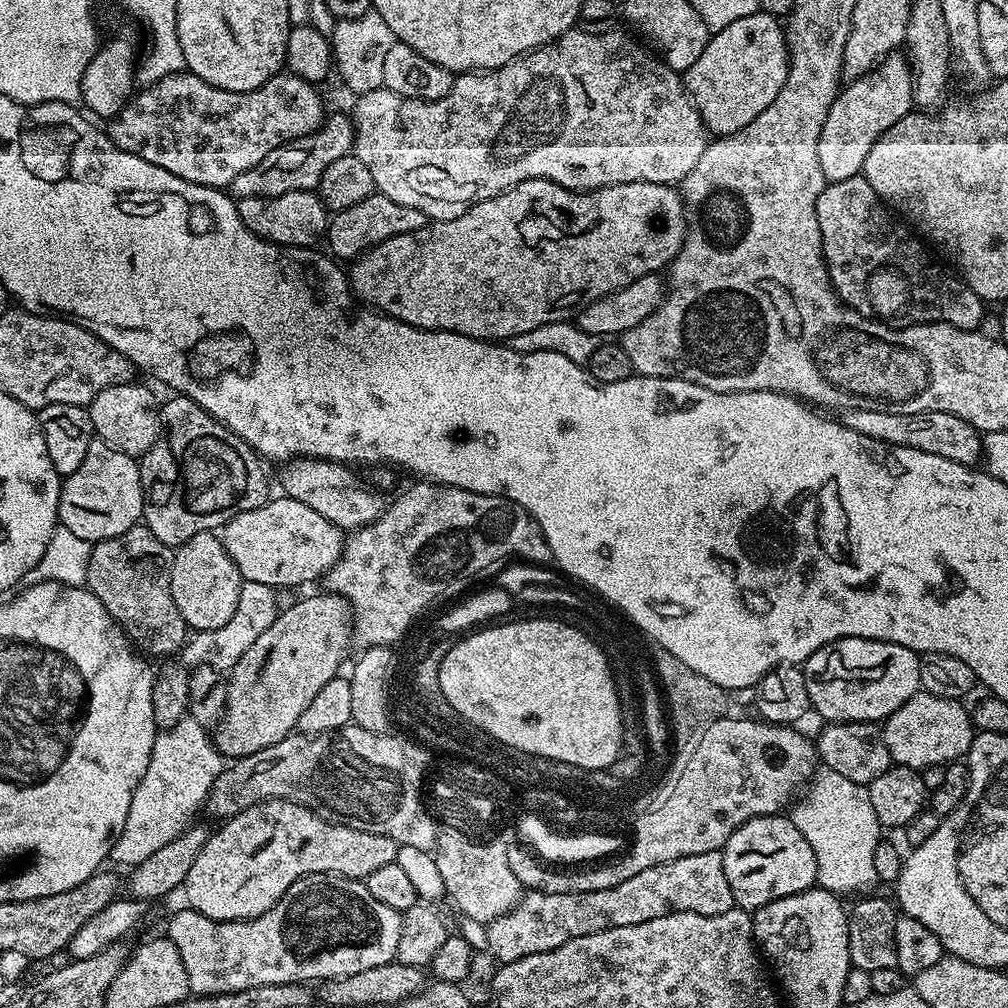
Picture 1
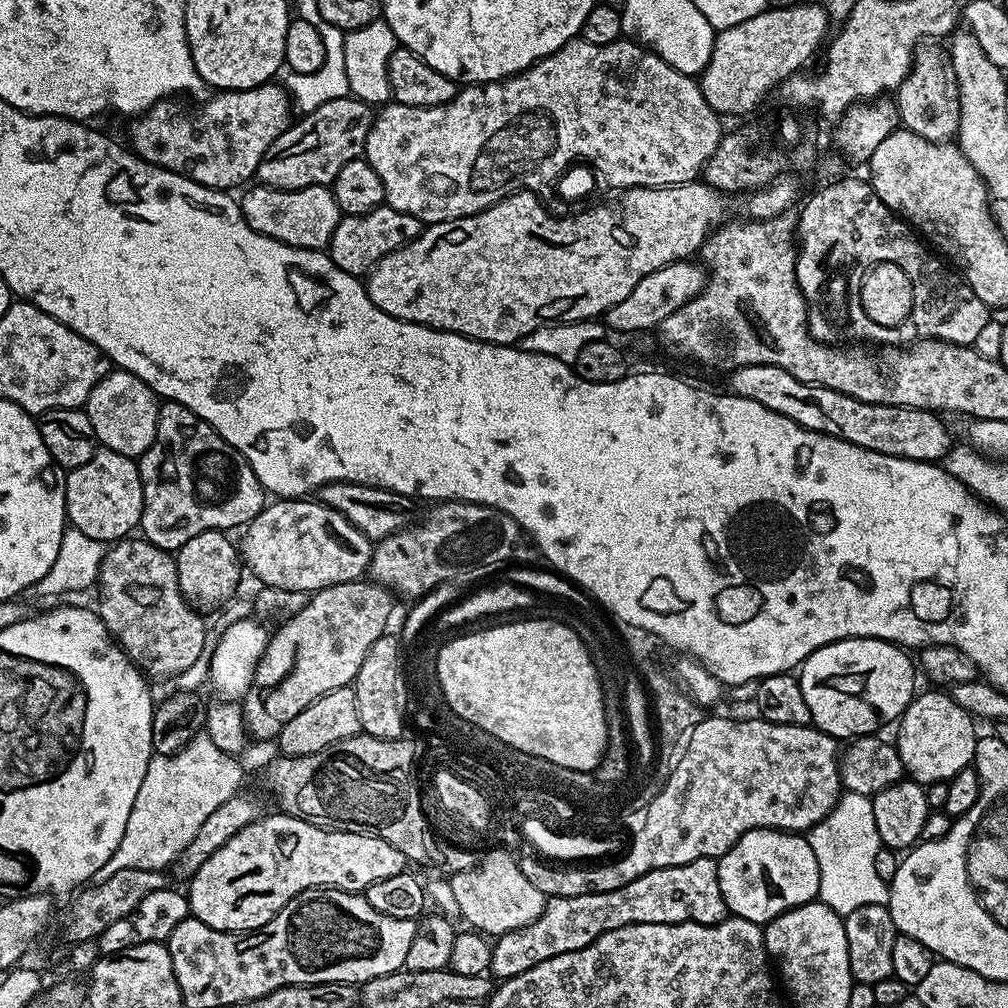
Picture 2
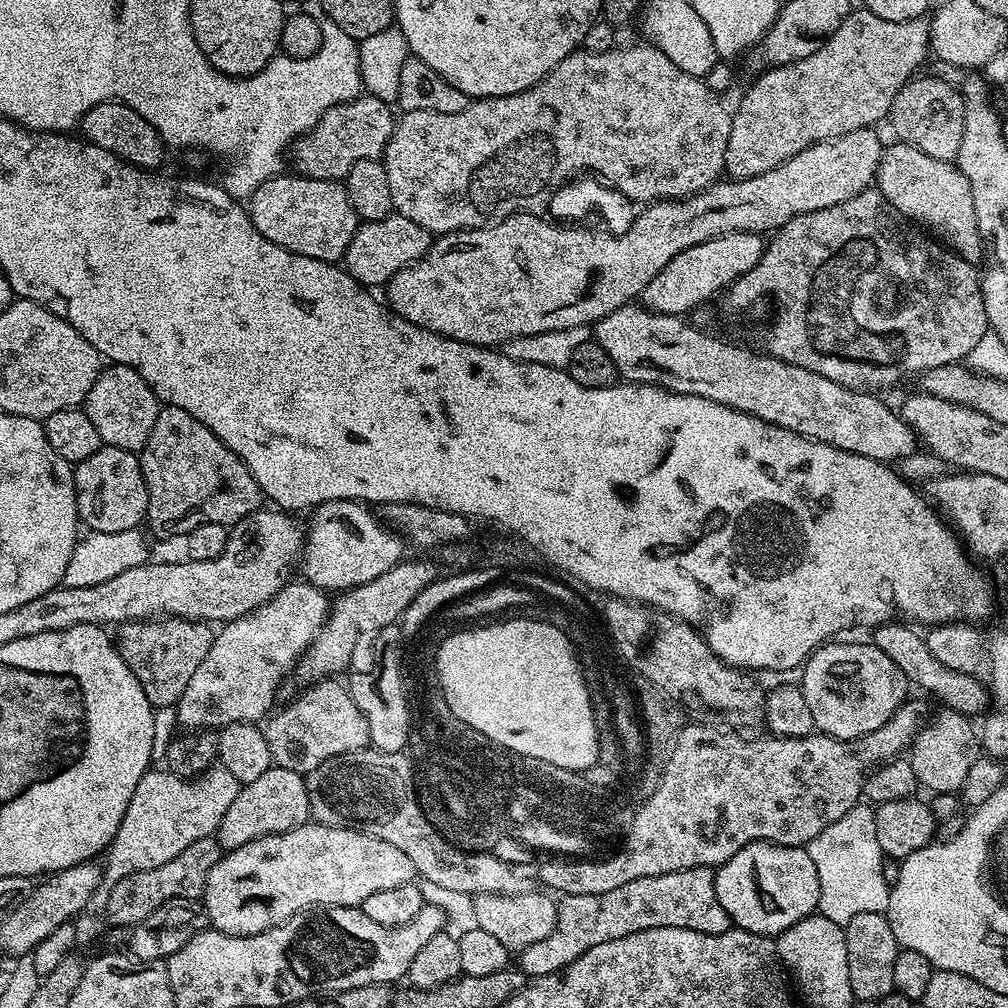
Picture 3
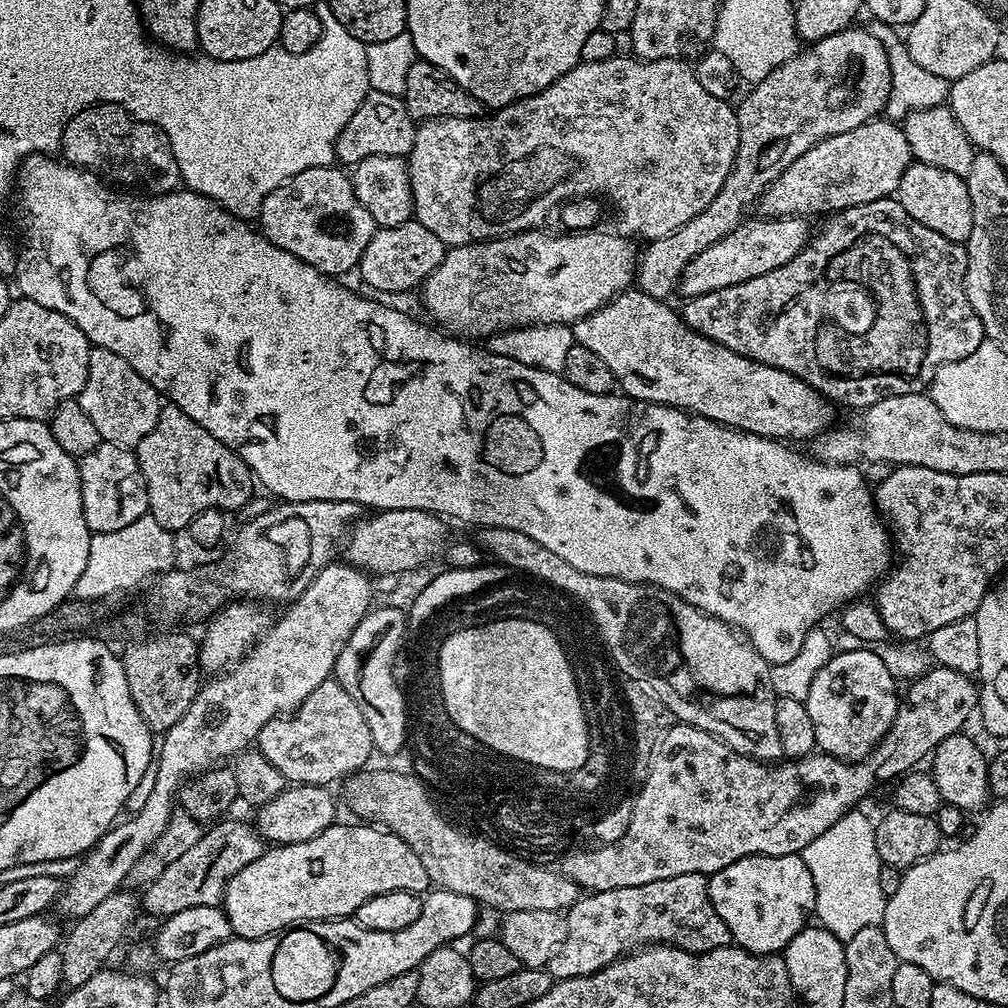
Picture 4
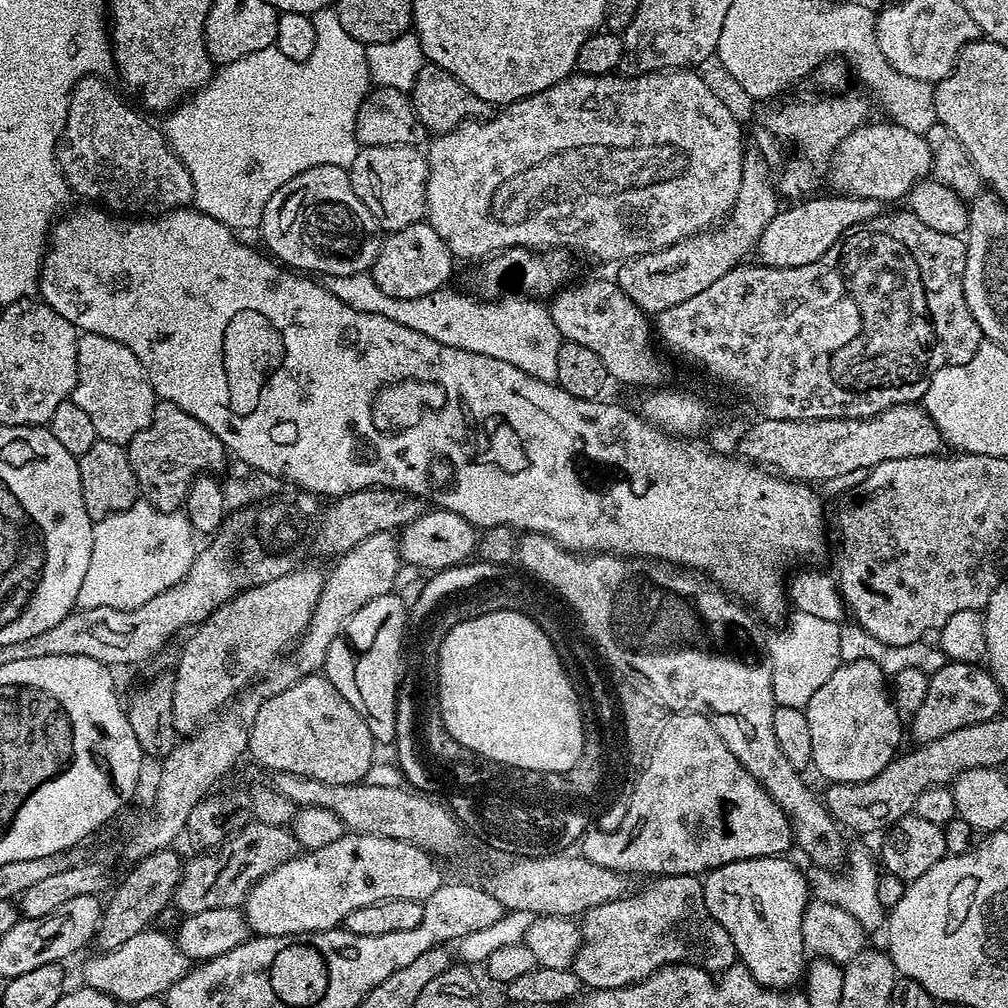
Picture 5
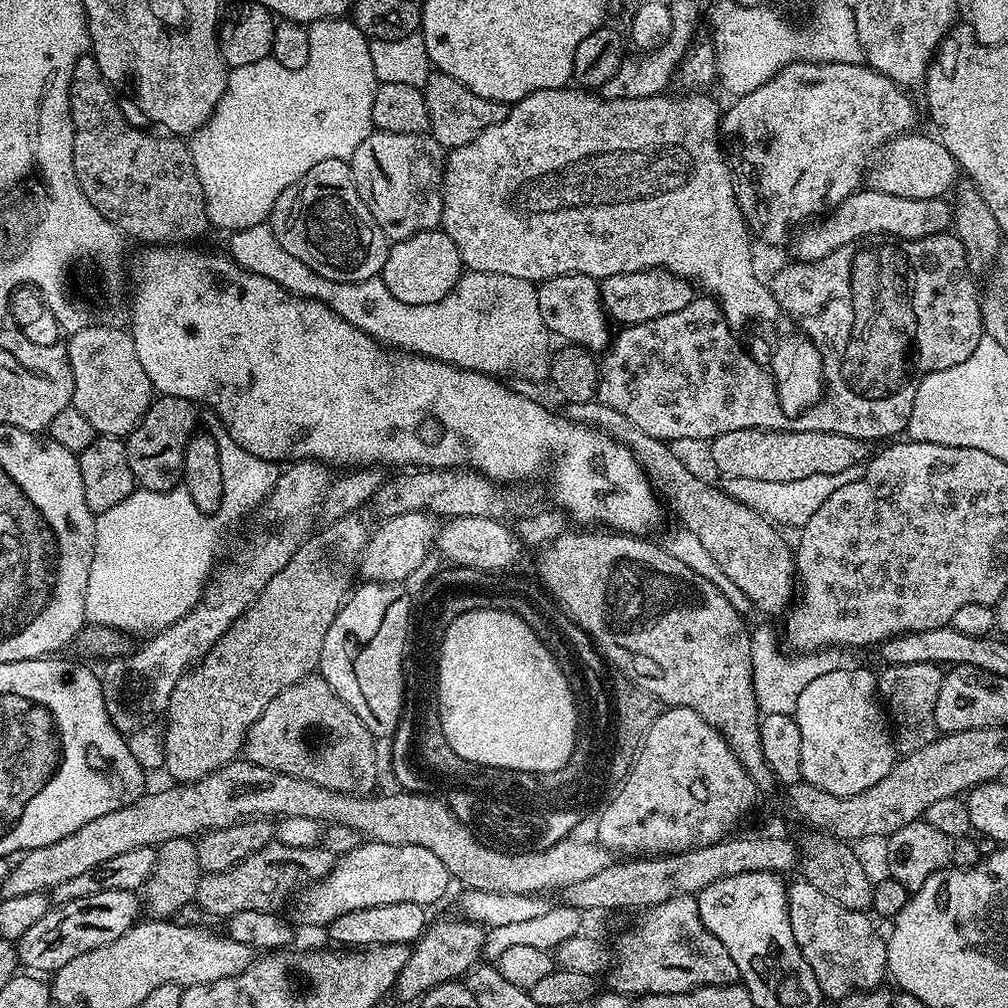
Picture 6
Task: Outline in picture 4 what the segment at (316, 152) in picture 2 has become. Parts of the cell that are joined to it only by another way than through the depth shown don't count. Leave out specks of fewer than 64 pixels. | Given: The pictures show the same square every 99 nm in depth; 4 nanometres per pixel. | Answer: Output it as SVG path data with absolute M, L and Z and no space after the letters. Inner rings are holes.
M369 91L368 97L358 106L354 118L346 122L339 138L336 139L336 158L341 165L354 166L362 158L371 156L407 157L414 146L417 121L406 110L403 99L390 94Z

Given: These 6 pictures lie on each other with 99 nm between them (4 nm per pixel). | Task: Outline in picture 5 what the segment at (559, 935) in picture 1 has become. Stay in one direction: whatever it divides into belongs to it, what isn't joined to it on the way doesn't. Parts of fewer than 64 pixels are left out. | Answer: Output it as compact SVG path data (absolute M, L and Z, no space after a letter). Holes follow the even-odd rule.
M661 876L645 883L641 892L629 891L628 895L618 898L614 902L602 902L600 906L594 906L585 912L580 925L580 949L576 951L576 957L572 960L572 971L578 974L581 985L585 989L593 988L621 988L627 984L637 984L640 980L645 980L650 974L654 974L660 968L665 968L667 964L696 964L704 968L707 972L719 974L726 971L731 964L737 963L738 957L734 950L734 942L730 942L730 934L722 930L722 926L712 917L710 910L706 910L706 898L704 897L704 886L700 876Z

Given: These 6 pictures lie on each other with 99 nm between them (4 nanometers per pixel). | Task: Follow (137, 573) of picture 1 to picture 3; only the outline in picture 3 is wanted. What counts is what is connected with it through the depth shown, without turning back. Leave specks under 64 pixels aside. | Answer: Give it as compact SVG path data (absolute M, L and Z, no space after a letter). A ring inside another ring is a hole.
M153 618L134 620L119 625L120 637L114 643L120 649L120 657L143 686L144 693L153 709L171 709L186 690L186 682L198 670L198 662L206 658L212 645L213 629L199 620L177 620L175 618Z

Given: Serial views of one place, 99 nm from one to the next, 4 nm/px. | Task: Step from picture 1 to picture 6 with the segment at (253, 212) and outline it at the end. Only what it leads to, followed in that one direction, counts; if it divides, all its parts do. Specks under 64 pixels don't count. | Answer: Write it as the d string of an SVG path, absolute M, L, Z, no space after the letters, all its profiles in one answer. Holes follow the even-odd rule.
M347 160L320 162L286 187L273 204L270 225L282 249L304 262L310 270L323 278L330 278L334 282L357 284L363 280L375 280L384 271L390 241L378 231L376 219L362 202L352 177L352 165Z

